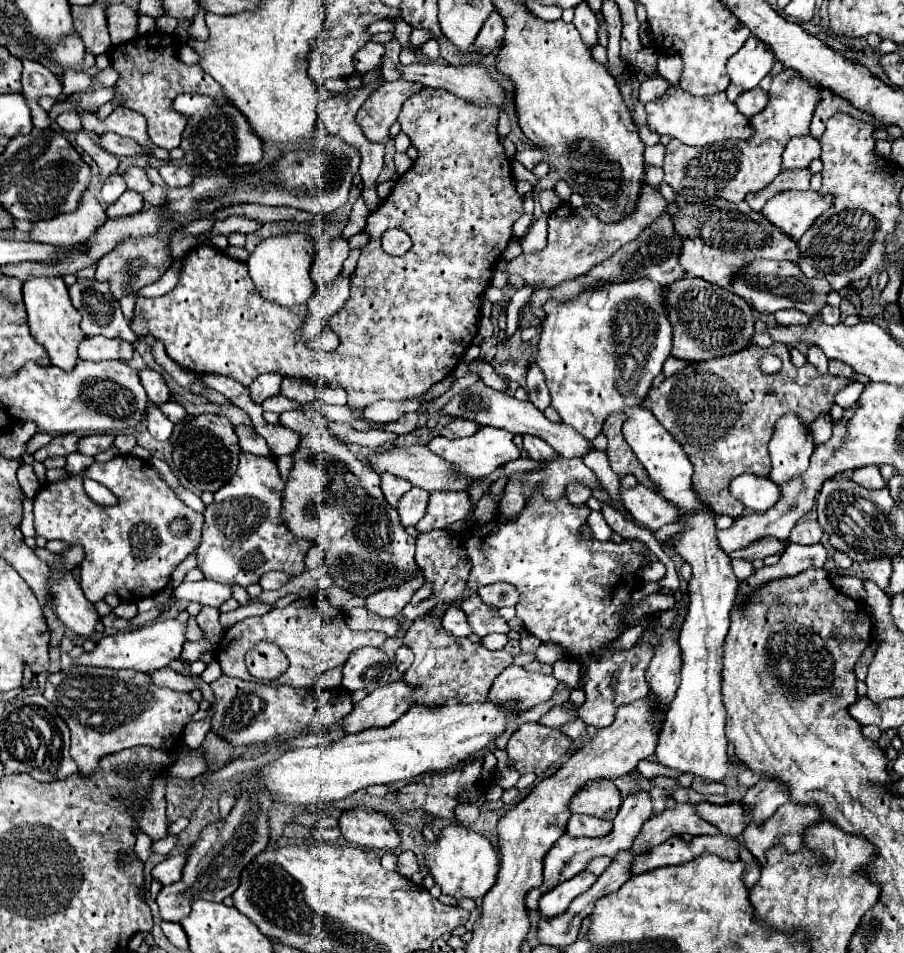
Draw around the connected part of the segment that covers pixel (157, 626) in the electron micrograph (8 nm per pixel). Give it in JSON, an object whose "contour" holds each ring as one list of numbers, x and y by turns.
{"contour":[[161,619,151,625,143,625,135,631,123,631,117,635,109,635,97,641,97,647,91,653,83,653,79,657,79,665,95,665,95,667,111,667,111,669,135,669,143,673,151,673,155,669,167,667,173,659,179,659,179,653,185,645,187,623,177,619]]}

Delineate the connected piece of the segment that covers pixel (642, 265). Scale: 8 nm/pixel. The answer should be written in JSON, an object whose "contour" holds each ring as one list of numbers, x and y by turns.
{"contour":[[663,213,635,241,621,247,621,251,617,251,611,259,593,267,587,275,581,275,579,279,565,281,559,287,549,289,549,291,535,291,531,295,531,313,541,319,543,317,543,303,547,299,573,299,575,295,581,293,583,287,593,285,597,281,633,281,633,279,645,277,645,279,657,281,661,285,669,285,669,283,675,283,677,279,685,279,689,275,685,275,685,271,681,271,681,265,677,263,677,251,681,251,681,243,679,243,679,235,673,231,673,217,669,213]]}

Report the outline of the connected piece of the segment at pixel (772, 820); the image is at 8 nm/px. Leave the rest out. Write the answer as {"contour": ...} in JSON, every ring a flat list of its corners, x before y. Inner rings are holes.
{"contour":[[785,803,779,811,769,817,765,823,755,825,749,823,743,833,745,847,755,855,759,863,765,863,765,851,775,843,785,843,789,851,797,851,801,845,801,835,805,827,819,821,821,807,819,805,801,805,801,803]]}

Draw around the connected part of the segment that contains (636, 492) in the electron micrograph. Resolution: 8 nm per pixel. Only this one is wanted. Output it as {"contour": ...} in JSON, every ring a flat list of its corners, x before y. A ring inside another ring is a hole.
{"contour":[[637,485,635,489,623,489,621,487,621,501,633,515,633,519,651,531,657,531,665,523,671,523,677,519,677,507,671,503,665,503,661,495,655,491,649,491,643,485]]}

